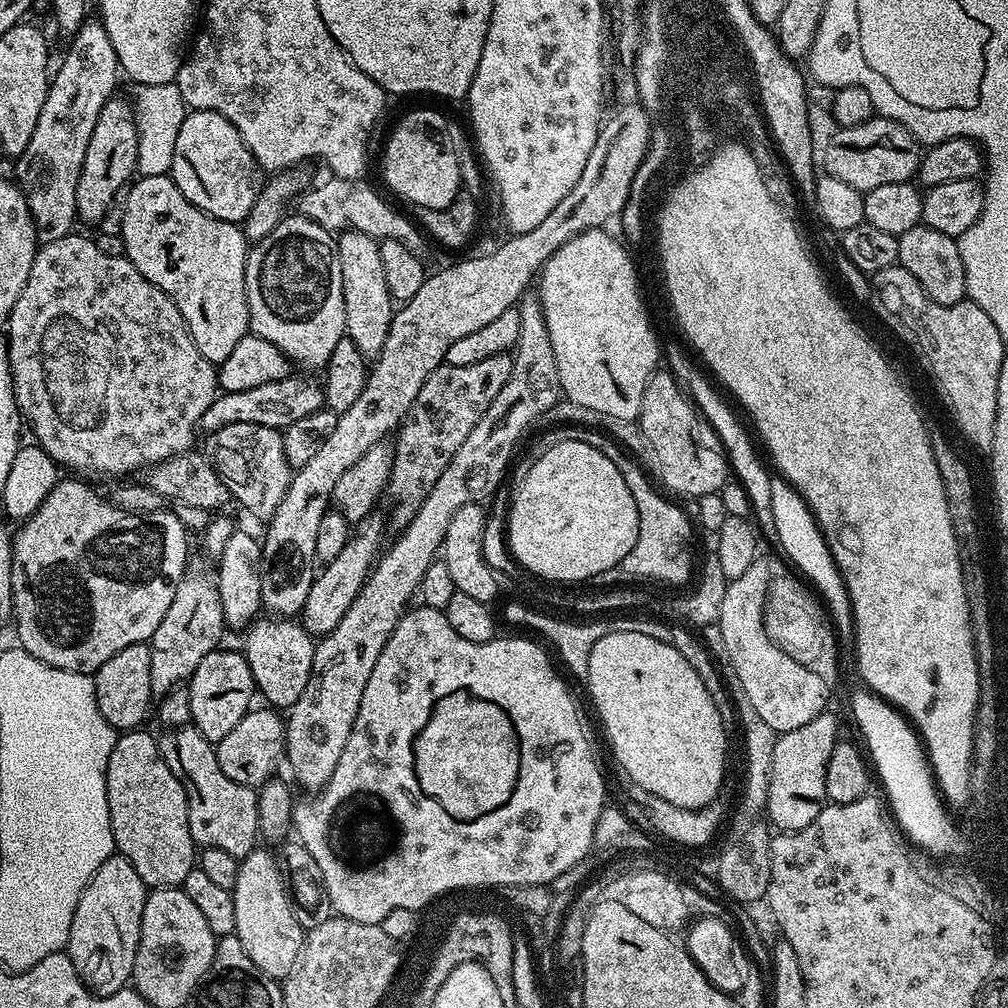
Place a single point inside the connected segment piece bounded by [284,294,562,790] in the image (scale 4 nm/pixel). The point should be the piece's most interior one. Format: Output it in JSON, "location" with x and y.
{"location":[317,726]}

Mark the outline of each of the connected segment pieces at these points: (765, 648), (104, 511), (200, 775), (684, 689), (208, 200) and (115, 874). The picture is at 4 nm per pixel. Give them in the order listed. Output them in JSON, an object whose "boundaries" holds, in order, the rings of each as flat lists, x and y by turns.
{"boundaries":[[[757,558,742,578,729,583,726,598,722,598,718,635,724,641,726,660,732,663,732,672,740,683,737,684,739,691,750,698,750,706,758,710,758,718,779,734,806,726,806,722,829,707,830,701,824,697,824,684,812,672,804,672,800,664,792,664,788,656,780,656,764,640,764,632,760,632,760,596,765,582,768,582,768,572,764,572,764,558]],[[61,478,56,481,54,490,50,490,46,502,42,502,36,513,15,529,12,537,12,614,16,636,20,639,17,640,19,647,25,648,34,658,46,662,46,666,54,666,58,670,95,674,102,662,110,662,118,650,151,641,154,630,158,630,158,622,162,622,166,610,170,610,170,602,174,602,174,594,186,575,184,567,188,564,189,533,176,517,175,511,123,512,105,497,104,500,90,485,80,480]],[[194,726,167,729,159,737,160,753,179,776,188,799,188,825,193,844,200,848,226,850,243,858,257,847,259,833,257,789,247,788,222,774,213,741,208,740]],[[612,633,606,634,604,638,598,639,594,648,590,652,589,672,586,677,588,692,592,695,592,700,596,703,596,712,600,715,600,720,604,723,604,732,608,735,608,740,612,743,612,752,616,755,616,760,620,763,620,768,629,776,631,783,644,784,645,788,652,788,652,792,660,792,660,798,668,796,668,800,676,800,676,804,684,804,688,808,701,808,713,803,720,792,720,787,724,784,724,759,728,756,728,736,724,733,726,721,718,714,718,706,714,706,714,698,710,690,698,678,698,670,674,650,666,642,659,641,658,638,651,637,644,633]],[[197,108,189,111,174,141,171,178,198,210,222,222,243,225,262,187,262,169,242,142,242,134,222,114]],[[114,854,98,866,98,870,90,878,78,906,74,910,74,922,70,922,70,938,66,949,70,962,74,962,74,970,84,981,84,987,94,996,112,996,131,981,134,970,134,958,140,941,142,926,142,910,148,897,149,889,142,882,138,870,130,866,126,857]]]}

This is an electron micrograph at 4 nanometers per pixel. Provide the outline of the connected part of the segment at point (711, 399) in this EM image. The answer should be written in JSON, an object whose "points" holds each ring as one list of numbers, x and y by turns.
{"points":[[680,348,667,349,666,364,669,369,682,381,687,395,694,401,697,409,702,413,705,420,712,423,712,428,718,434,718,438,724,443,724,451,728,453,728,462,735,479,746,490,746,494,752,503,751,515,757,529,765,528,768,534,775,533,774,506,770,506,770,472,764,469,762,461,756,457,756,448,748,441,742,425,736,421,736,416,724,405,724,400,708,385,709,377,703,371,699,372,694,365,688,361,688,356]]}

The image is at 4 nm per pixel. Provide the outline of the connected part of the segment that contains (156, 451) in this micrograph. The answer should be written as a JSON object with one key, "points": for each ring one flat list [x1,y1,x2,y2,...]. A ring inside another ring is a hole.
{"points":[[69,234,54,242,43,245,37,251,30,266,30,278,14,310,8,315,6,339,8,342,8,361,12,367,12,385,16,391,16,405,20,407,23,419,32,423,35,443,52,455,57,465,65,469,77,468,80,472,97,472,100,476,124,476,127,472,139,473,153,464,158,464,171,456,177,456,193,447,192,439,198,436,200,419,218,395,218,368,194,346,190,330,174,302,154,282,147,280,128,257,102,254,95,239]]}

